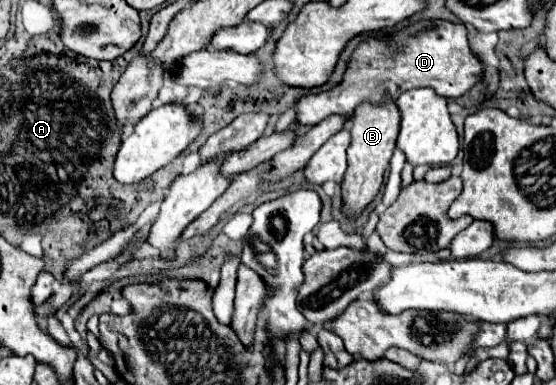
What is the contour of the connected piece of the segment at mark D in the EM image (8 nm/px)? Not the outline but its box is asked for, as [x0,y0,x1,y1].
[296,21,482,125]

